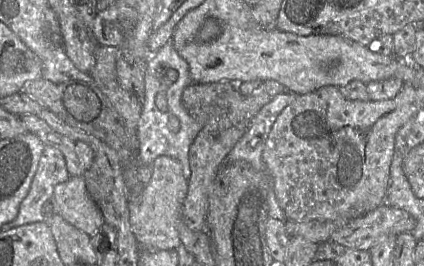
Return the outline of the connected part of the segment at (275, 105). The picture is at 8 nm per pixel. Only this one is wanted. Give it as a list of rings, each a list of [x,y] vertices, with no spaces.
[[[285,92],[276,95],[251,120],[243,136],[226,157],[226,163],[245,161],[256,170],[263,170],[262,152],[266,140],[282,110],[300,94]]]

